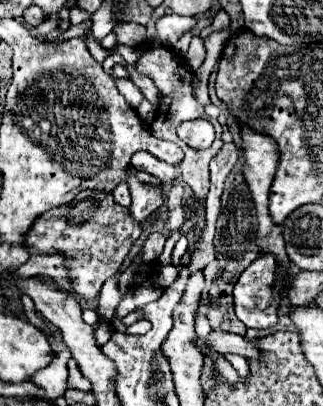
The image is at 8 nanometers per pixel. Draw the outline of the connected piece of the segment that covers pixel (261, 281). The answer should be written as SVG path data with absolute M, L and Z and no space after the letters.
M263 255L259 259L255 259L237 279L235 289L233 289L233 305L235 305L235 315L239 317L239 321L243 321L247 327L255 327L255 329L269 329L277 325L277 309L281 305L281 293L277 293L277 289L273 289L273 285L277 285L277 281L285 281L287 273L277 265L273 255Z

